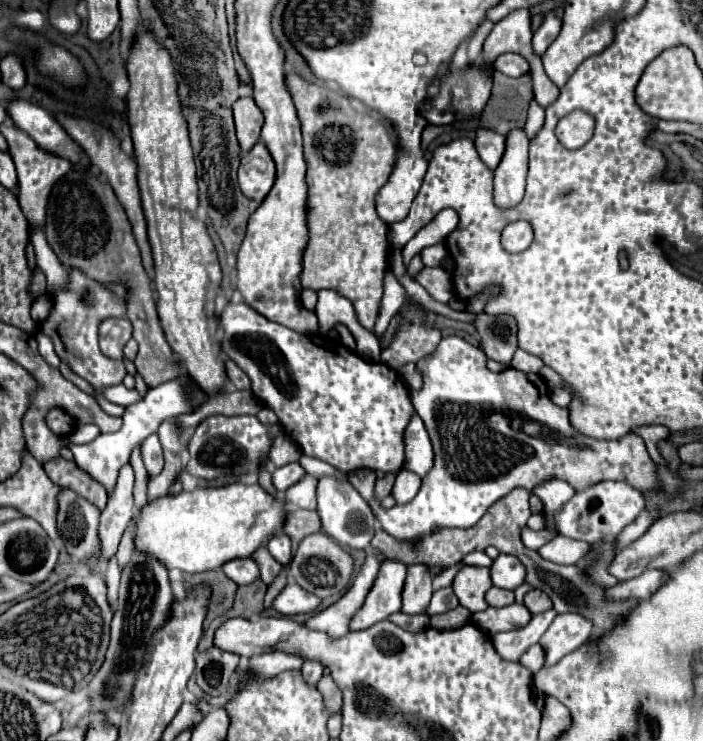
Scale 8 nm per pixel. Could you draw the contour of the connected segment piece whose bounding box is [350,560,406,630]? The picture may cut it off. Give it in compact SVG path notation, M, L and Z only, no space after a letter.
M384 560L372 590L362 608L352 616L350 630L364 630L400 610L400 594L406 578L406 566L398 560Z

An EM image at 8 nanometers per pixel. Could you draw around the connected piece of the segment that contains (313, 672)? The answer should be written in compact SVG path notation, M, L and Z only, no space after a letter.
M304 662L304 666L302 666L302 678L306 680L306 684L316 686L318 680L322 678L322 674L324 674L324 668L322 668L320 662Z

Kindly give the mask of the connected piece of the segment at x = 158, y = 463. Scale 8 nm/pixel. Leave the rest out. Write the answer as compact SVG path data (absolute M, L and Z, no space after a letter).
M152 434L144 440L142 444L142 458L144 458L144 466L146 470L156 476L158 472L162 472L164 468L164 456L162 456L162 444L158 440L158 434Z

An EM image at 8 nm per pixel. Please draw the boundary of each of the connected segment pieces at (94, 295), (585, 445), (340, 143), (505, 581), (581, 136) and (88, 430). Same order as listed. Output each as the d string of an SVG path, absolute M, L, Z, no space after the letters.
M70 268L70 284L66 290L60 290L52 296L52 310L48 320L44 320L40 324L40 332L48 334L54 340L54 348L56 354L68 362L72 366L72 370L76 374L80 374L84 380L88 380L96 390L98 390L98 404L104 408L104 412L108 412L110 416L122 416L124 406L112 404L102 396L102 388L104 386L114 386L114 384L122 384L124 376L126 376L126 368L122 360L112 360L106 358L100 348L98 348L98 324L104 318L122 318L126 314L126 306L124 302L114 296L110 290L102 288L100 282L86 278L80 270Z
M446 336L438 344L436 352L418 360L416 366L424 384L420 390L410 390L410 398L414 402L416 414L422 418L426 430L430 432L430 440L434 444L434 468L422 478L420 492L414 500L396 508L382 508L374 494L374 472L354 470L348 474L354 488L370 504L378 522L390 536L398 540L416 540L434 532L434 528L470 528L496 500L504 498L514 488L526 488L532 492L534 486L554 478L568 482L576 492L586 490L590 484L598 484L602 480L620 480L642 492L658 488L660 478L656 474L656 464L652 462L640 436L632 432L618 440L594 440L582 436L570 428L568 408L556 406L548 398L546 380L540 374L526 374L514 368L494 374L486 368L486 360L488 358L482 348L472 346L460 336Z
M296 70L288 74L288 88L294 98L298 118L302 122L304 136L304 158L308 164L308 230L310 244L304 252L304 270L302 270L302 286L312 290L336 290L344 298L354 304L360 324L366 330L372 330L380 312L380 300L384 292L384 274L390 268L390 252L388 244L388 224L380 220L376 214L376 192L388 182L394 164L396 164L396 148L388 136L386 126L368 112L356 112L342 92L328 90L324 84L310 82L302 78Z
M500 554L494 560L490 572L492 572L494 586L504 590L516 590L520 584L524 584L524 578L526 578L524 564L510 554Z
M572 112L557 124L555 133L561 144L574 150L584 146L594 132L594 118L588 112Z
M80 424L74 428L74 432L68 436L68 440L72 444L86 444L86 442L92 442L98 434L100 434L100 430L94 424Z

